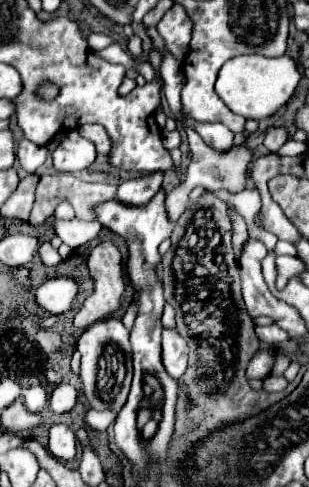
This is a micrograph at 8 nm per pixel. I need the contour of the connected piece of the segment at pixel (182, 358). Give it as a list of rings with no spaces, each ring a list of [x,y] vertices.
[[[162,330],[162,364],[166,372],[178,380],[186,372],[188,362],[188,340],[176,330]]]

